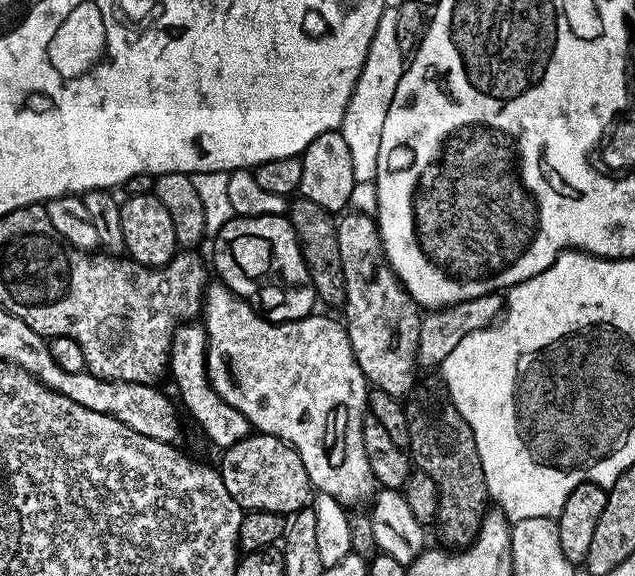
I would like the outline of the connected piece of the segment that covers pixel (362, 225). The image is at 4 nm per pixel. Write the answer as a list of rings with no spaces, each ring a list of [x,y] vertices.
[[[353,211],[337,220],[346,286],[344,326],[354,359],[360,365],[367,384],[384,393],[406,397],[415,390],[414,374],[420,371],[418,342],[423,312],[398,279],[398,274],[390,268],[375,216]]]

